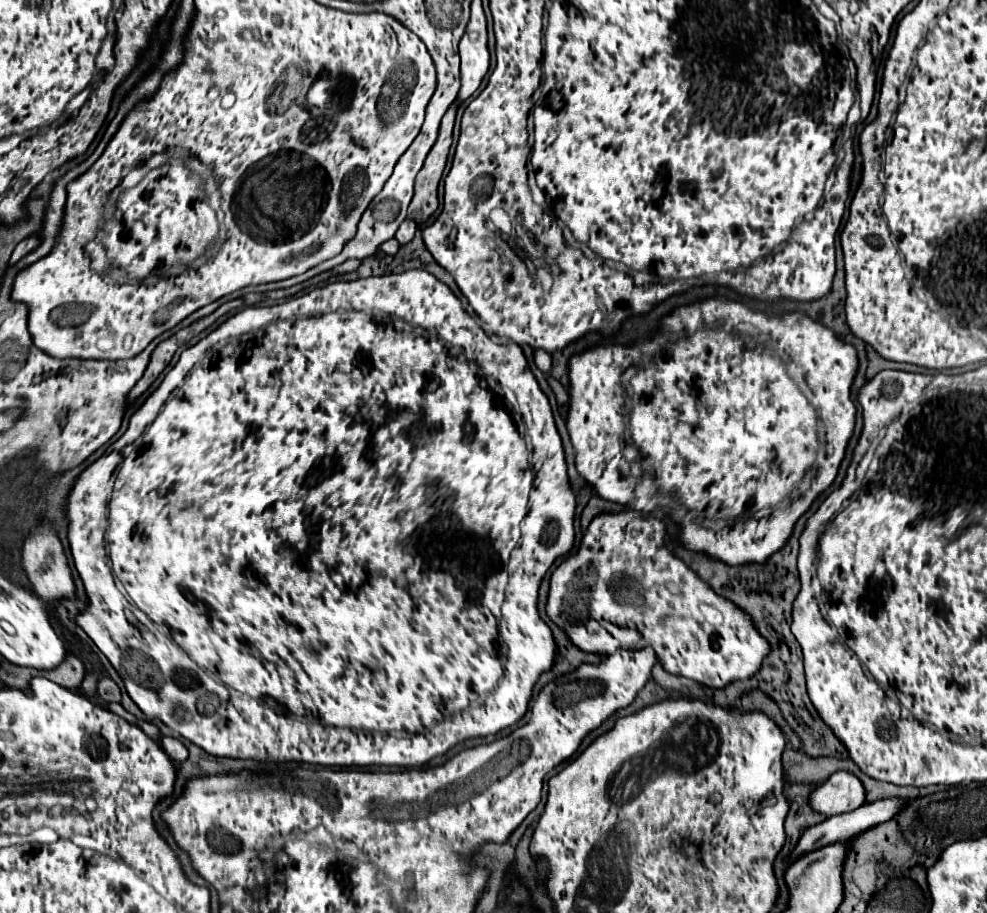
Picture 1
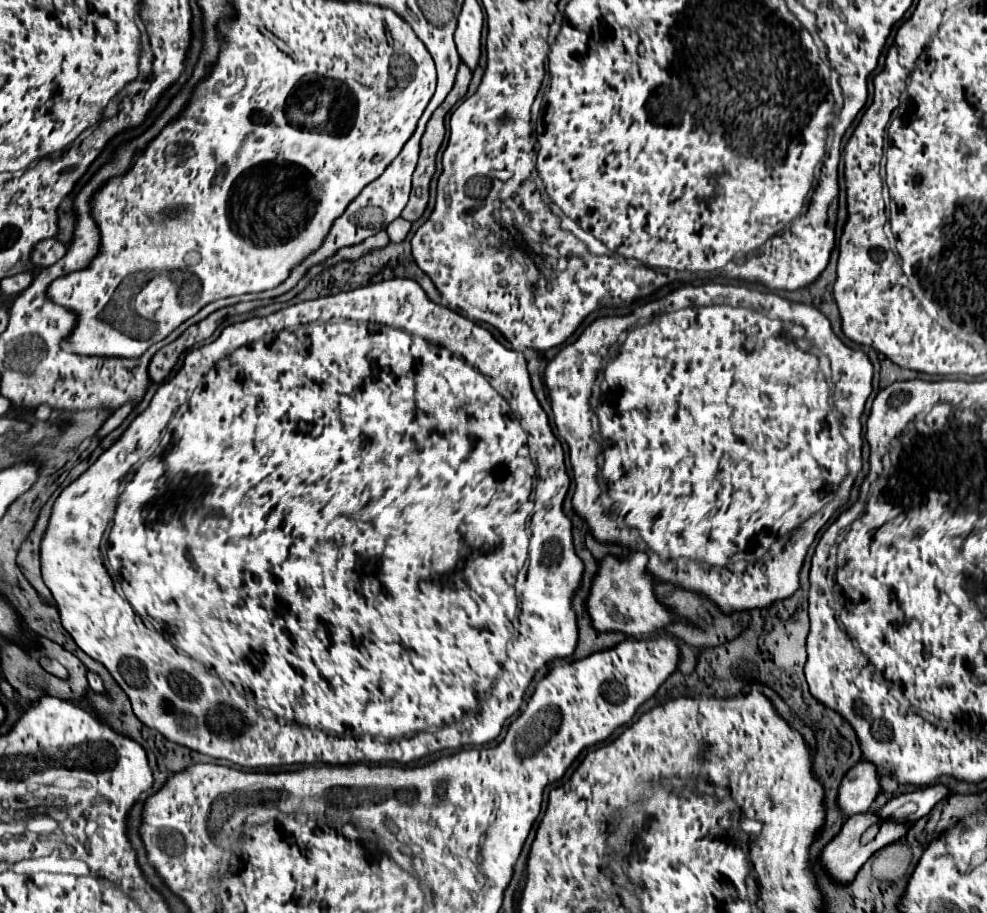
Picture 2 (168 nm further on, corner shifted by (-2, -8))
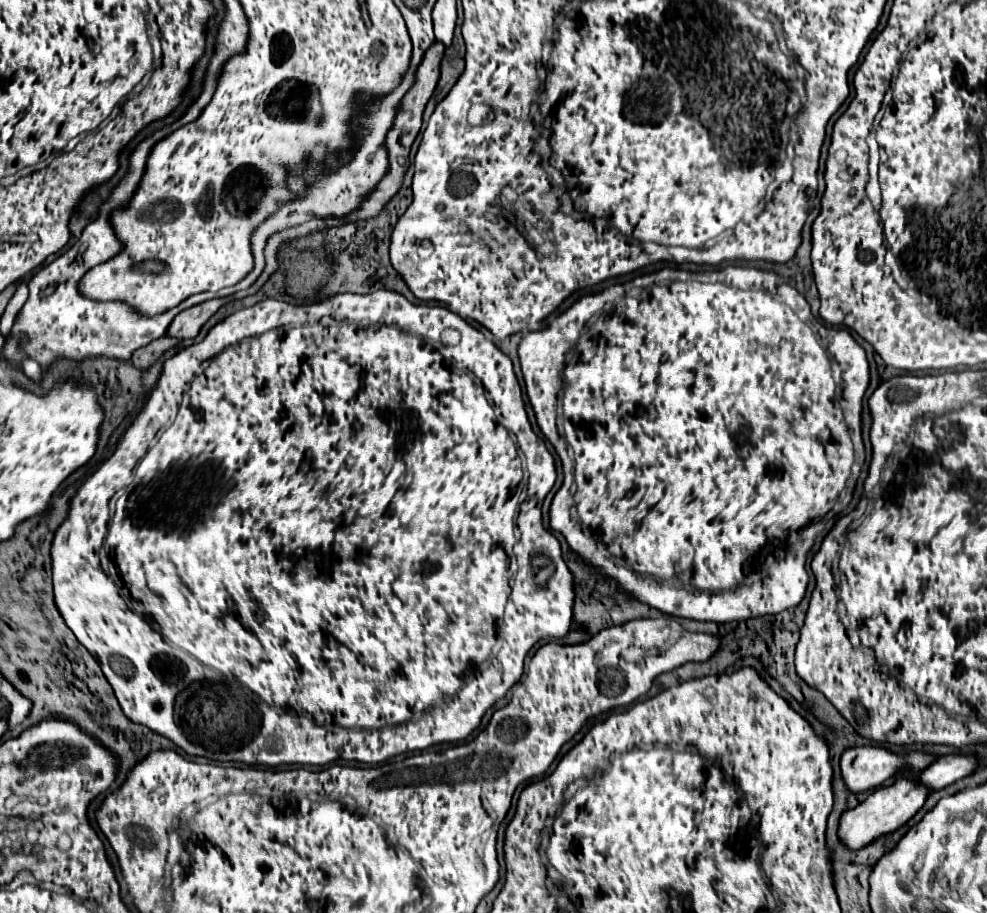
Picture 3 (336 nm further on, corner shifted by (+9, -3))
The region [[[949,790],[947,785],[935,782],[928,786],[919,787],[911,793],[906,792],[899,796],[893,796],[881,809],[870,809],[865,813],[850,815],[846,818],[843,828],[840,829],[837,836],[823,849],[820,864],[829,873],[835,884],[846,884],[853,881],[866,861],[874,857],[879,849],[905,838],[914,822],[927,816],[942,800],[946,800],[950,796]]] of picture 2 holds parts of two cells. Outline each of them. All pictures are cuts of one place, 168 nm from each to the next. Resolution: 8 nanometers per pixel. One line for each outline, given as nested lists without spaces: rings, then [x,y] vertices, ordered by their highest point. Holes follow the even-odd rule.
[[[935,782],[928,786],[919,787],[911,793],[893,796],[892,799],[876,813],[883,818],[898,822],[908,822],[912,825],[923,816],[927,816],[942,800],[950,796],[947,785]]]
[[[870,809],[865,813],[850,815],[846,818],[843,828],[831,842],[823,849],[820,864],[829,873],[835,884],[846,884],[855,879],[857,872],[874,854],[891,843],[901,841],[910,832],[913,825],[908,822],[898,822],[890,818],[883,818],[876,810]]]

